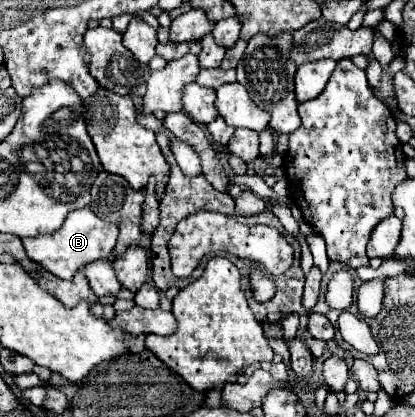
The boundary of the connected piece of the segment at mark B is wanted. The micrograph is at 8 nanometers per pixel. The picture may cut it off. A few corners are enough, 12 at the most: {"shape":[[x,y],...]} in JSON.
{"shape":[[89,206],[55,234],[25,238],[31,260],[63,280],[111,260],[117,224]]}

